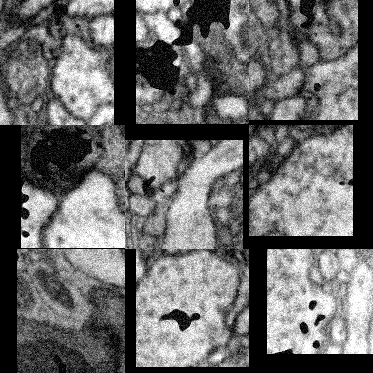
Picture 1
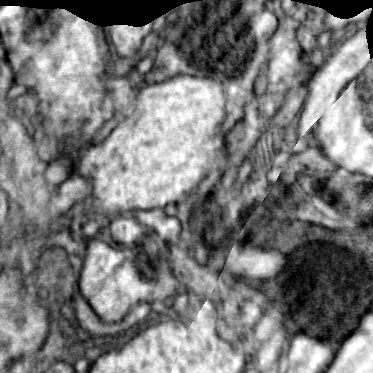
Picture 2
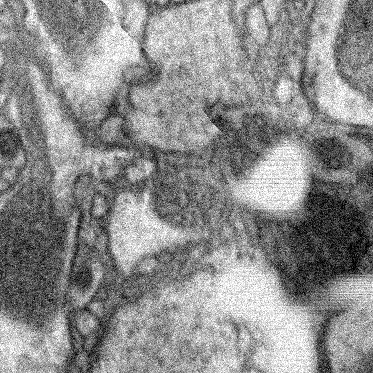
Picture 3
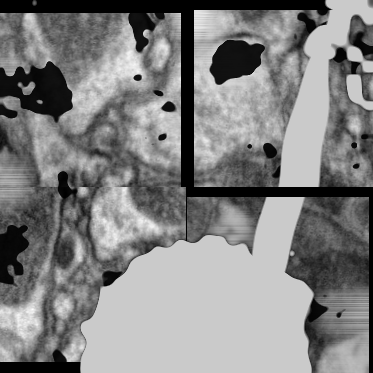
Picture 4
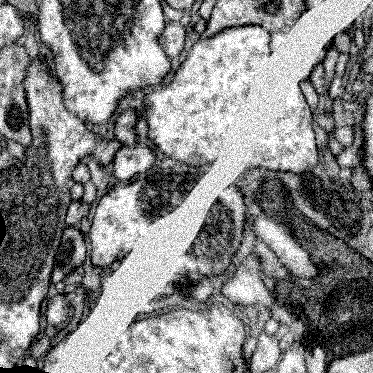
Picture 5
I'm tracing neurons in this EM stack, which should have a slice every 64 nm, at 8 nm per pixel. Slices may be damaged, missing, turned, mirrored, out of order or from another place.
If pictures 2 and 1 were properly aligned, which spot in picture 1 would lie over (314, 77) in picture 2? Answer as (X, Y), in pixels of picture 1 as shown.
(191, 165)

